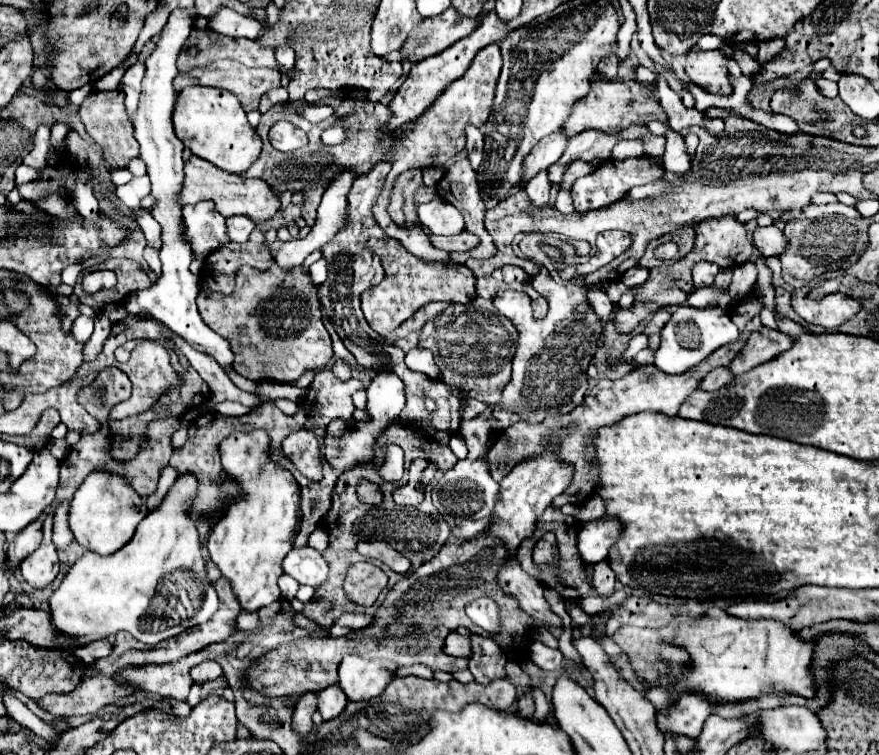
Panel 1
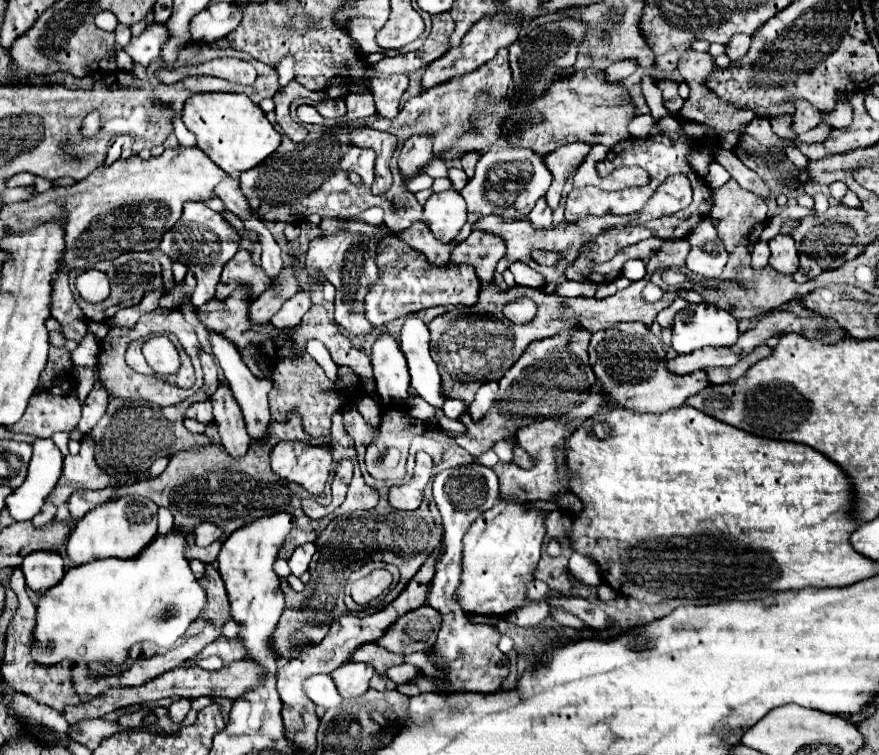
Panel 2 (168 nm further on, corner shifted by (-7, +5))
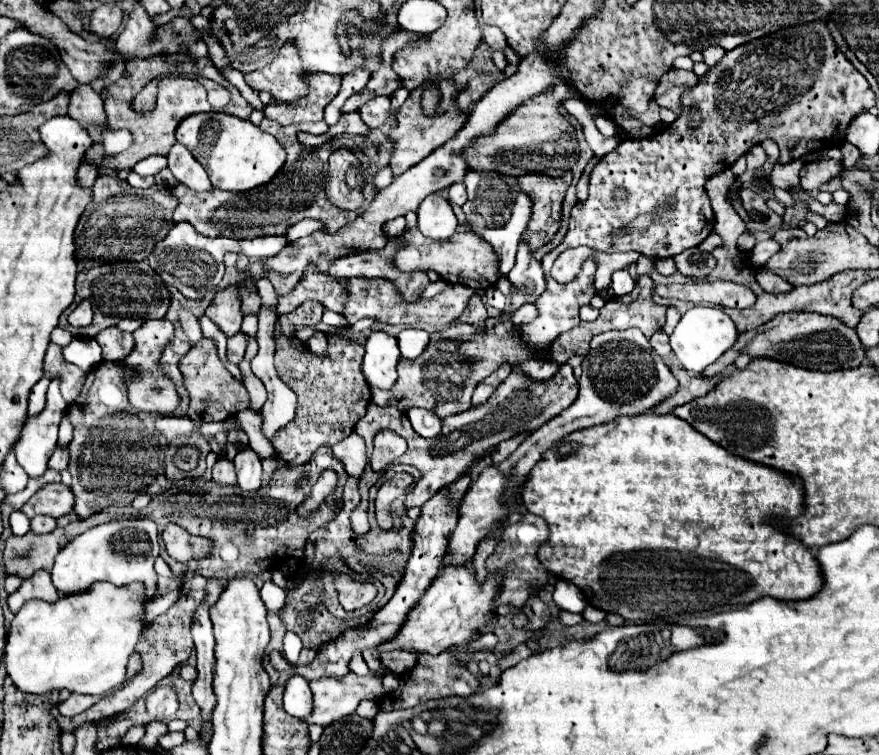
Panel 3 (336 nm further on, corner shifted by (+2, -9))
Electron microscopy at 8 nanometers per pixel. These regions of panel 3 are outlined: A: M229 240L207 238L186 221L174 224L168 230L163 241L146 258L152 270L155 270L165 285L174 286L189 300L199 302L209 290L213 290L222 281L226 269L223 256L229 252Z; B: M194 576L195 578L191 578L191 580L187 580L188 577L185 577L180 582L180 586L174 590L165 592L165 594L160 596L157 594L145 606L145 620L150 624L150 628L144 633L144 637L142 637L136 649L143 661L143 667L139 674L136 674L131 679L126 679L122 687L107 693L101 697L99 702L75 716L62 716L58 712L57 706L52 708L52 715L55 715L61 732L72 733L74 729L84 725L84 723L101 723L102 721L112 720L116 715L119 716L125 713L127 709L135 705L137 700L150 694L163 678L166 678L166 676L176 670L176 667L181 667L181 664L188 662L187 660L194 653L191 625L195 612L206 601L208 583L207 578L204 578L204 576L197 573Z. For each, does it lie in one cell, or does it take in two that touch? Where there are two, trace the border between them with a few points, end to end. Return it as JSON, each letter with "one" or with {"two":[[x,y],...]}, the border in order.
{"A":"one","B":{"two":[[179,586],[178,597],[150,625]]}}

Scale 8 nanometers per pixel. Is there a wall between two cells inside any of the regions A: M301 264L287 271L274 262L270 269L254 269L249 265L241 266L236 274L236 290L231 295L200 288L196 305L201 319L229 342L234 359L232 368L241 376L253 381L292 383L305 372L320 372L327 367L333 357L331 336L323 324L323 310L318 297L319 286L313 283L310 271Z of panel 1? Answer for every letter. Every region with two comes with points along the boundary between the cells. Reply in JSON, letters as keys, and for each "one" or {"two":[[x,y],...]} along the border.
{"A":"one"}

